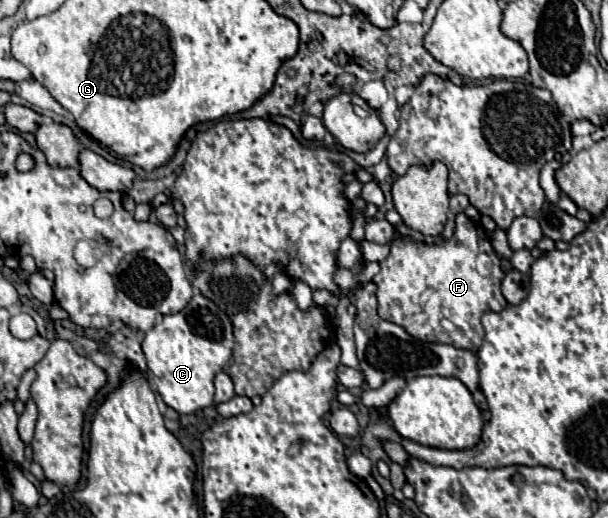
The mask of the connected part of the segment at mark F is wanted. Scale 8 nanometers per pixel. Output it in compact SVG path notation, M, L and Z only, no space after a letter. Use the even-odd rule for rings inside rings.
M464 213L456 217L452 239L444 241L442 245L398 239L392 243L390 255L380 263L380 267L380 273L374 277L374 283L378 285L378 315L384 321L404 327L420 341L446 343L476 353L484 339L480 317L486 311L498 313L508 305L500 291L500 283L504 279L500 257L490 249L488 235L480 223L468 219ZM480 251L486 251L492 259L492 273L488 277L478 275L474 267ZM426 289L434 289L438 293L438 301L434 305L424 299Z

